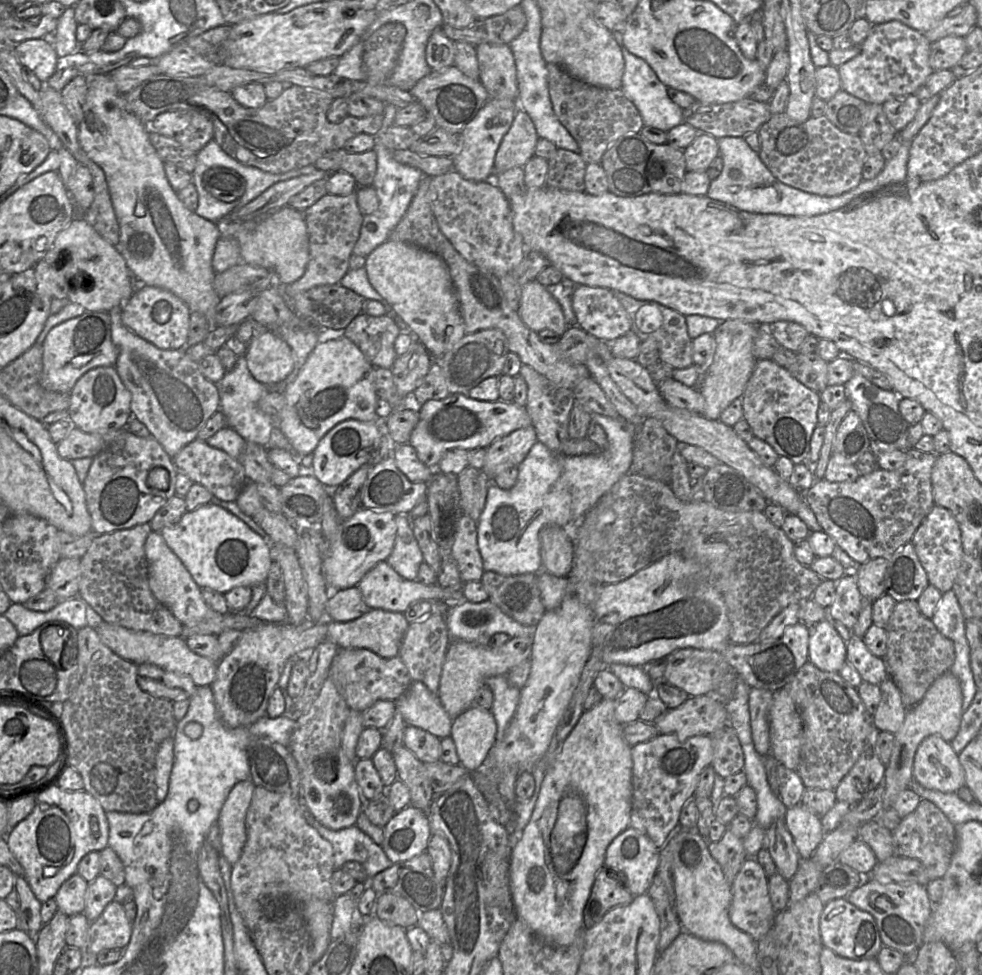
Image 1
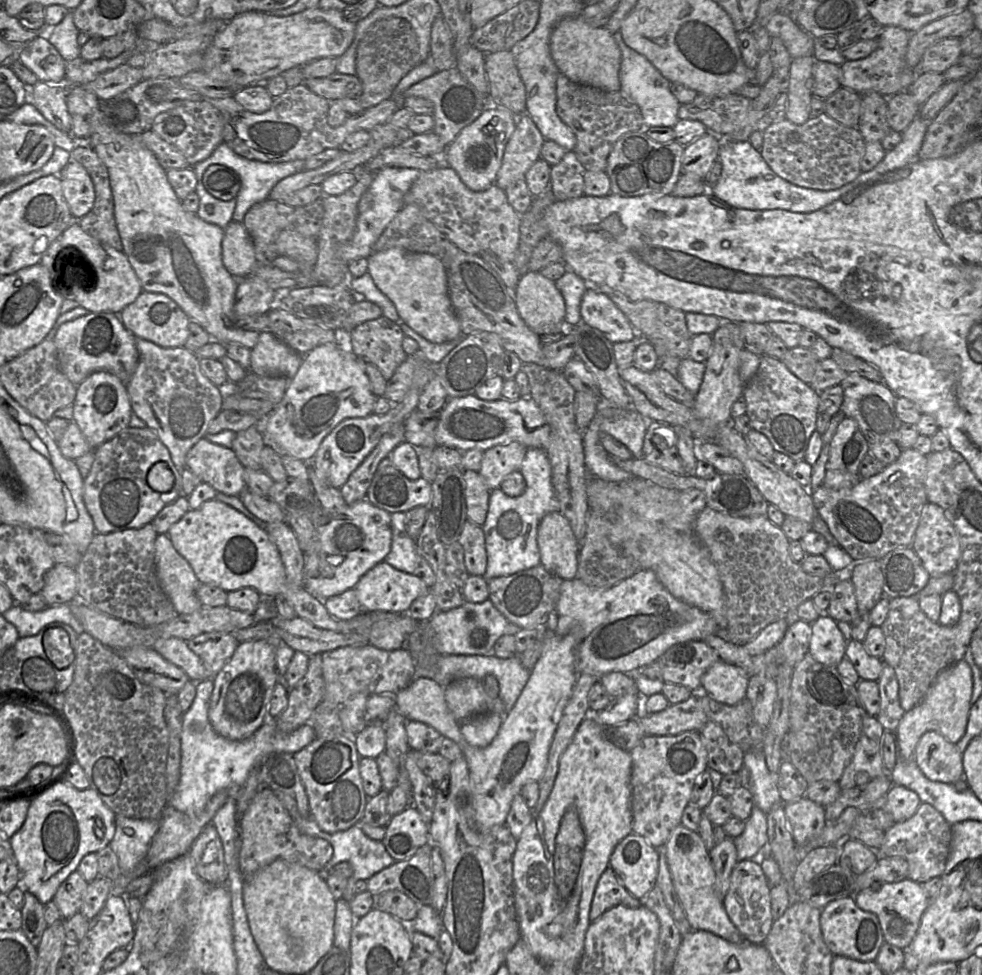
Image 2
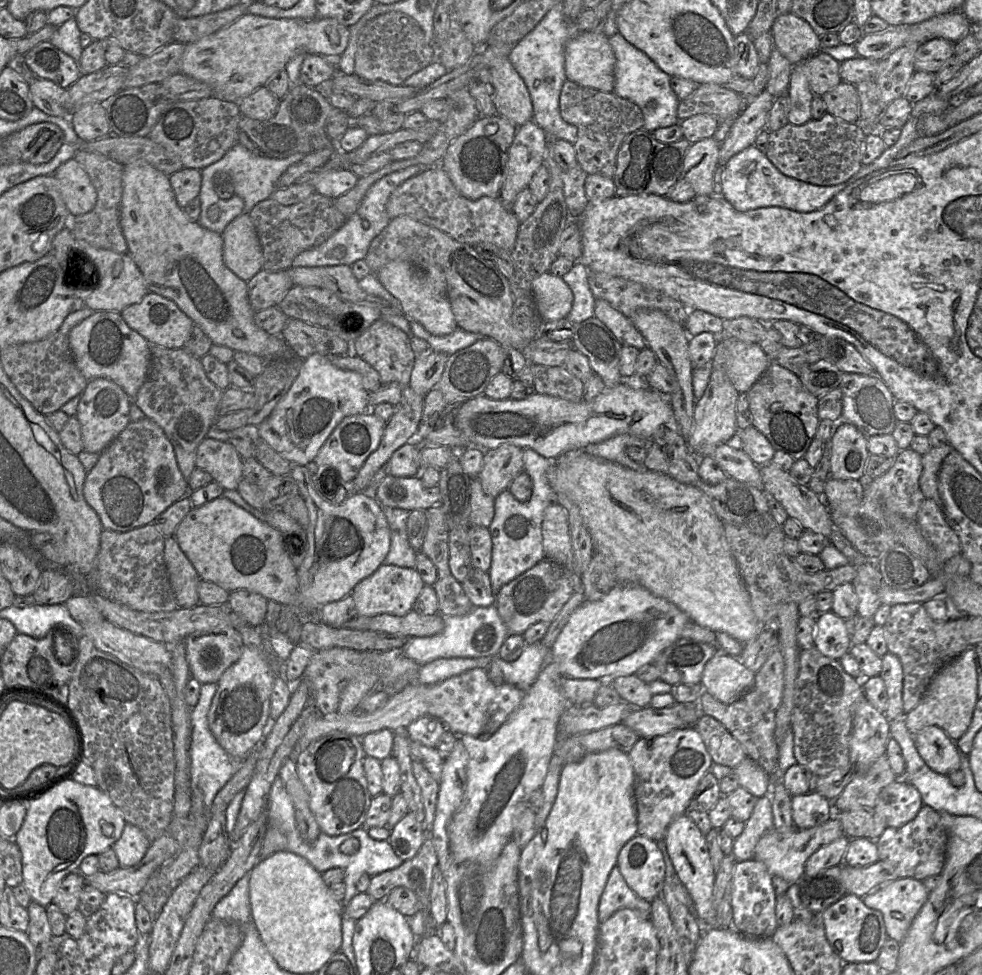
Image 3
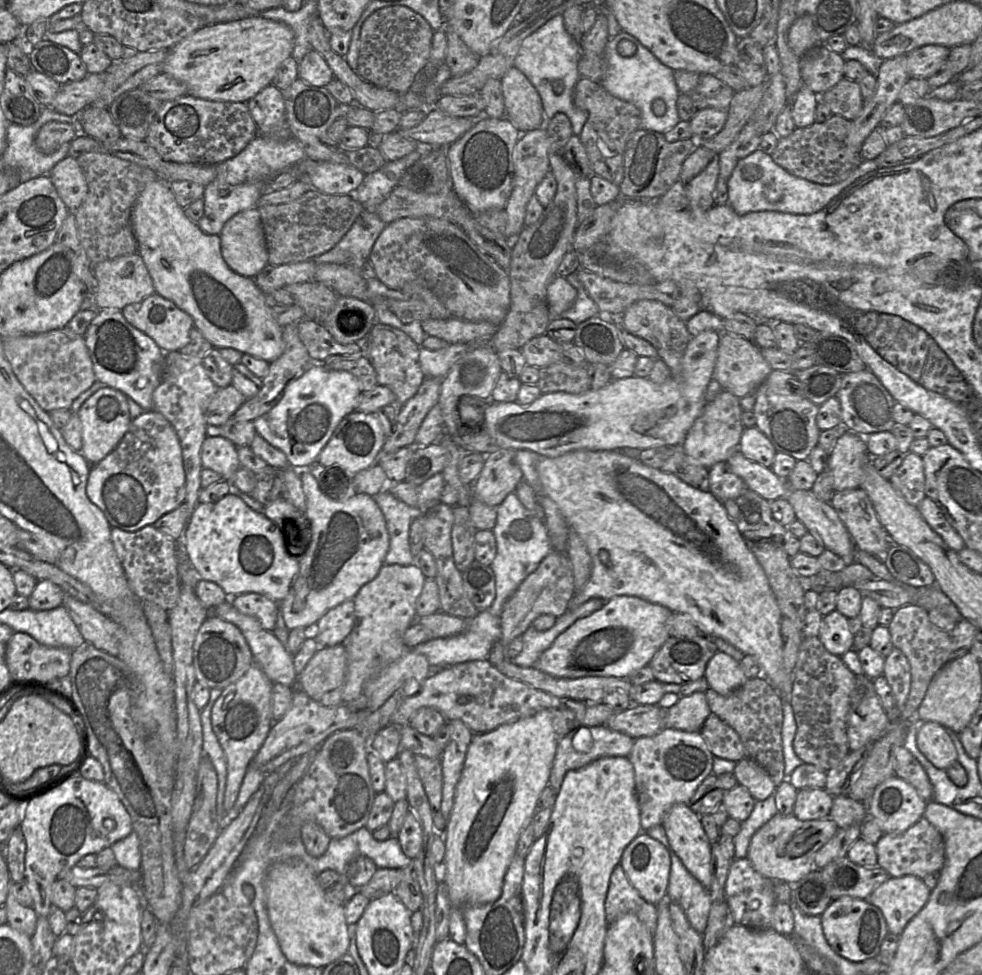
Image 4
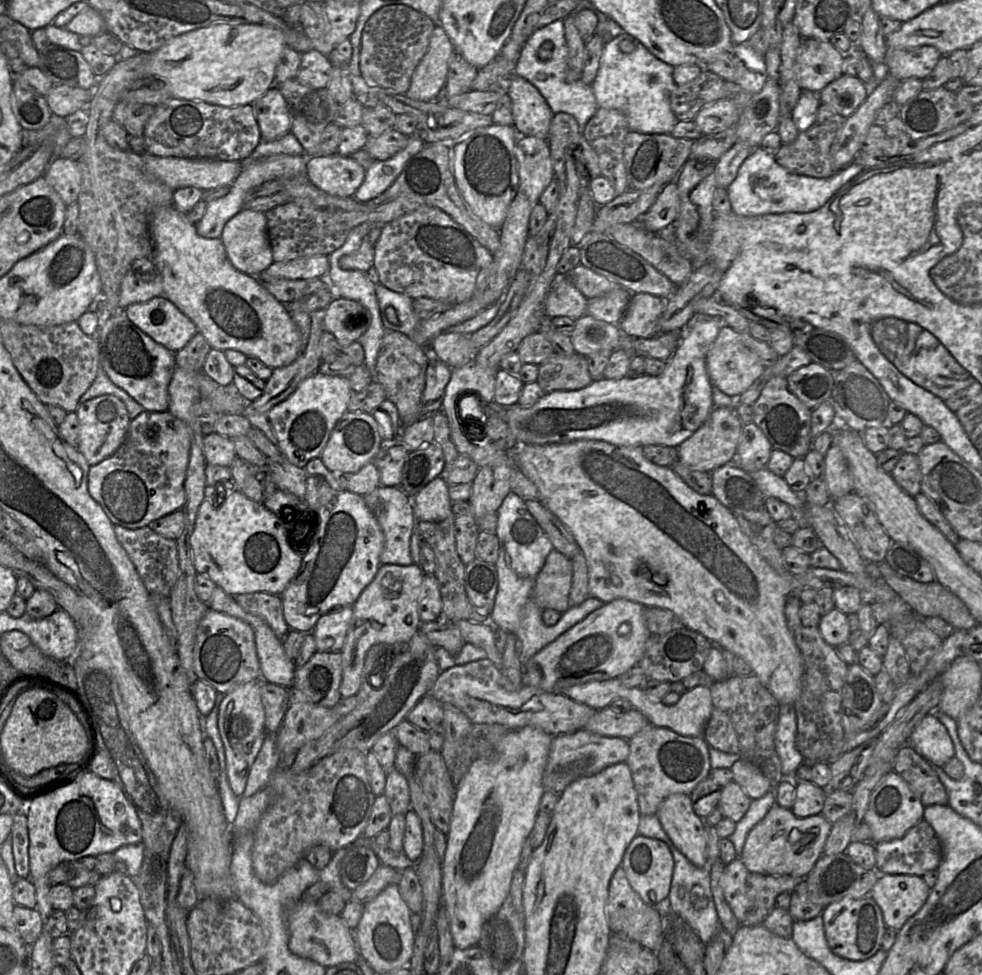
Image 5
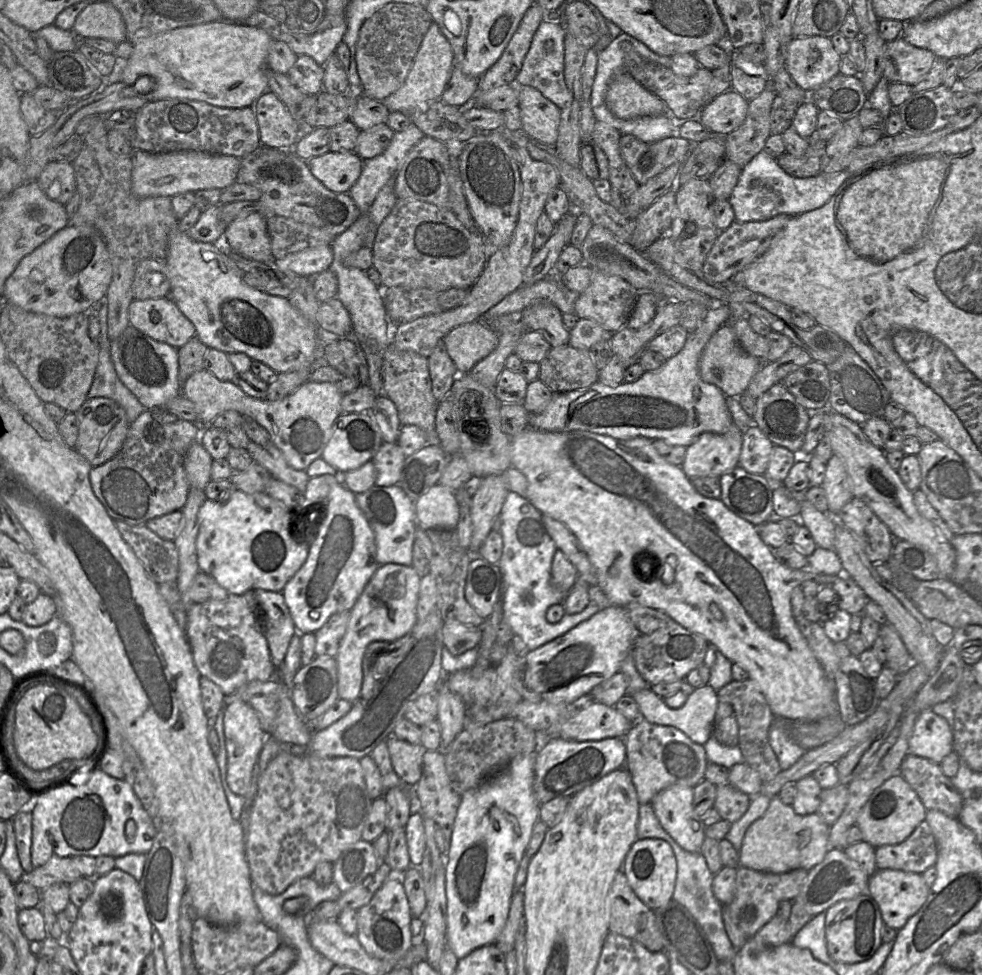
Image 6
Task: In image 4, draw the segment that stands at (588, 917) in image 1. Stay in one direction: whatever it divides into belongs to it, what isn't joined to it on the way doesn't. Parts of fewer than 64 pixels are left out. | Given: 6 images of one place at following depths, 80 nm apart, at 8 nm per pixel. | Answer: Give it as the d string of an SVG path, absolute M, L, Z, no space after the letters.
M618 864L611 874L605 900L606 922L609 925L625 914L636 915L654 935L658 920L657 906L648 903L639 895Z

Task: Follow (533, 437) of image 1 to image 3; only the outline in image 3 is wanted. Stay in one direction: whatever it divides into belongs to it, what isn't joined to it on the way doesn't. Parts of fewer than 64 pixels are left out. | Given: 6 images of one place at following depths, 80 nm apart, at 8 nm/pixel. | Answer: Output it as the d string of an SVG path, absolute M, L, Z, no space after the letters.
M500 445L485 451L478 478L482 488L492 498L508 490L512 480L523 471L523 449L514 445Z

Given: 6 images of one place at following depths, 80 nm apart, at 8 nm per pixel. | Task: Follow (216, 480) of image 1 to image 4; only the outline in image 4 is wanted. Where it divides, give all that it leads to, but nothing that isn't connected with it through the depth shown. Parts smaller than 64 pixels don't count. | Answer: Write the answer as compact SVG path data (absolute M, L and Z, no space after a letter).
M207 436L201 448L203 468L218 473L222 480L232 481L240 467L237 447L223 436Z

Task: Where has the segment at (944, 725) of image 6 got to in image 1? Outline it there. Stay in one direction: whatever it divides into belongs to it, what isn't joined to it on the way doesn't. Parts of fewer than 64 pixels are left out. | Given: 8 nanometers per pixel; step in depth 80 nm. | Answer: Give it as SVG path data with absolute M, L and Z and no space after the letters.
M930 735L919 744L912 777L923 787L944 793L956 793L965 785L958 754L949 742L938 735Z

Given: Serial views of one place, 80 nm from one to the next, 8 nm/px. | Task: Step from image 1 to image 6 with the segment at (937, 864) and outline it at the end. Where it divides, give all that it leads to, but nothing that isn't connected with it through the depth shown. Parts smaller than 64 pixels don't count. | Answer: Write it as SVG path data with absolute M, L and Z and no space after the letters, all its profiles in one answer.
M926 821L921 822L903 842L876 848L878 870L894 869L923 874L935 866L938 856L932 829Z

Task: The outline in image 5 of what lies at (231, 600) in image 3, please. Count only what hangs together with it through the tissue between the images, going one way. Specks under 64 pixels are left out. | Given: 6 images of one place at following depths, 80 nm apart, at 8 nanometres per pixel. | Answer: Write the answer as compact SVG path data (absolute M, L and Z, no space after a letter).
M257 591L239 594L235 601L245 611L261 617L280 639L290 630L283 615L281 595Z

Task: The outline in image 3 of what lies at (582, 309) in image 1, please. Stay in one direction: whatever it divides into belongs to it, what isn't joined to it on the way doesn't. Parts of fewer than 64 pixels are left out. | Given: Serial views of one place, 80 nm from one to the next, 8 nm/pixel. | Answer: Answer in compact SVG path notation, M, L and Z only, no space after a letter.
M596 299L594 316L610 329L622 345L635 347L639 351L647 347L645 339L631 319L613 308L606 300Z

